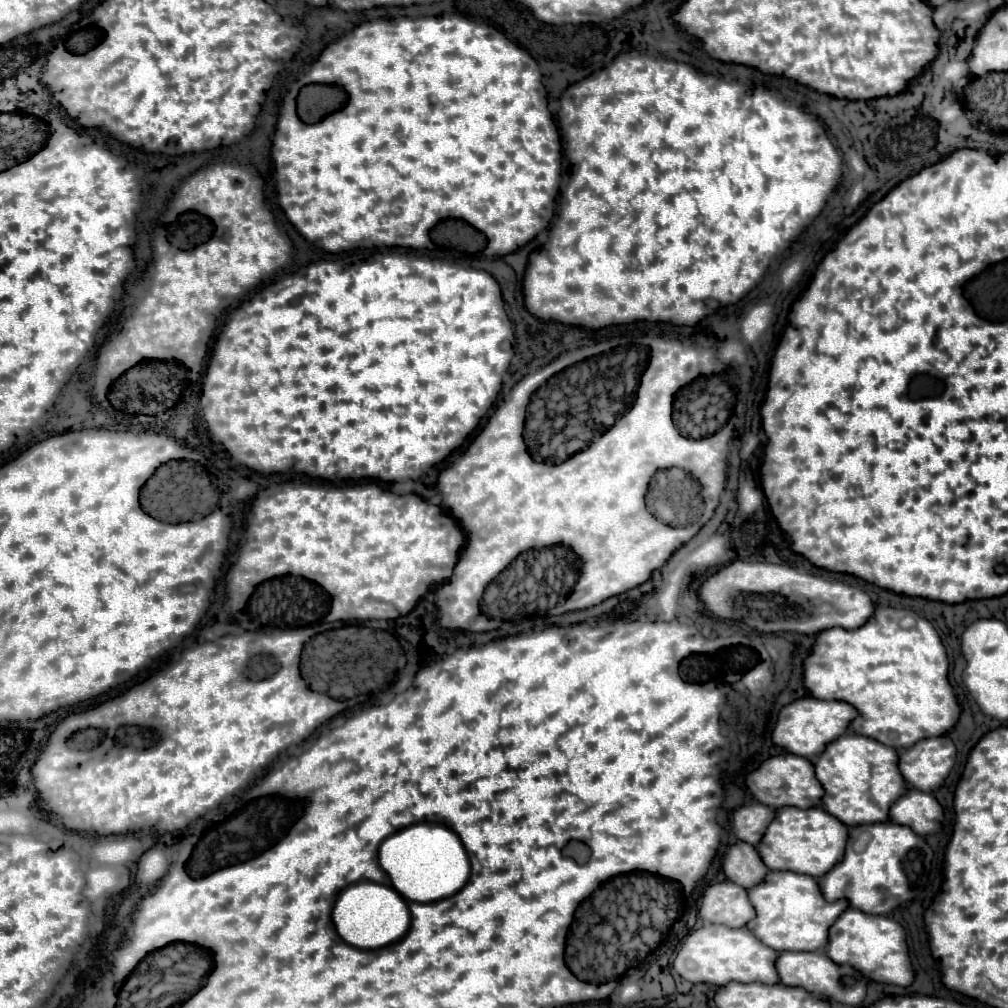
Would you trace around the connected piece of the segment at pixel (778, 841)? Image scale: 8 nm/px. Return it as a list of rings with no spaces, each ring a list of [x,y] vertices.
[[[783,807],[765,831],[765,837],[757,845],[757,851],[769,869],[789,869],[793,873],[805,873],[811,877],[823,877],[841,861],[847,845],[847,825],[827,813],[823,807],[797,809]]]

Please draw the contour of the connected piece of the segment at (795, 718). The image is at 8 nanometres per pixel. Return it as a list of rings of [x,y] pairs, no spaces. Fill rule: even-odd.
[[[803,697],[803,699],[797,699],[795,703],[787,705],[781,709],[779,713],[779,721],[777,721],[777,727],[771,735],[773,743],[779,745],[779,747],[785,747],[787,751],[795,753],[795,755],[801,755],[805,759],[817,759],[825,747],[835,741],[837,737],[841,737],[851,721],[857,717],[857,709],[849,703],[841,703],[841,701],[823,701],[823,699],[815,699],[815,697]]]

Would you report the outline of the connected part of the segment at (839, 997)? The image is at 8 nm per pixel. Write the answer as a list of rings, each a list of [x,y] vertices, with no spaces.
[[[783,951],[779,953],[779,959],[777,959],[777,971],[783,985],[797,985],[797,987],[809,989],[809,993],[817,993],[847,1005],[861,1005],[867,993],[867,977],[861,971],[853,969],[851,965],[837,965],[835,961],[829,959],[829,955],[821,951],[813,951],[813,953]]]

